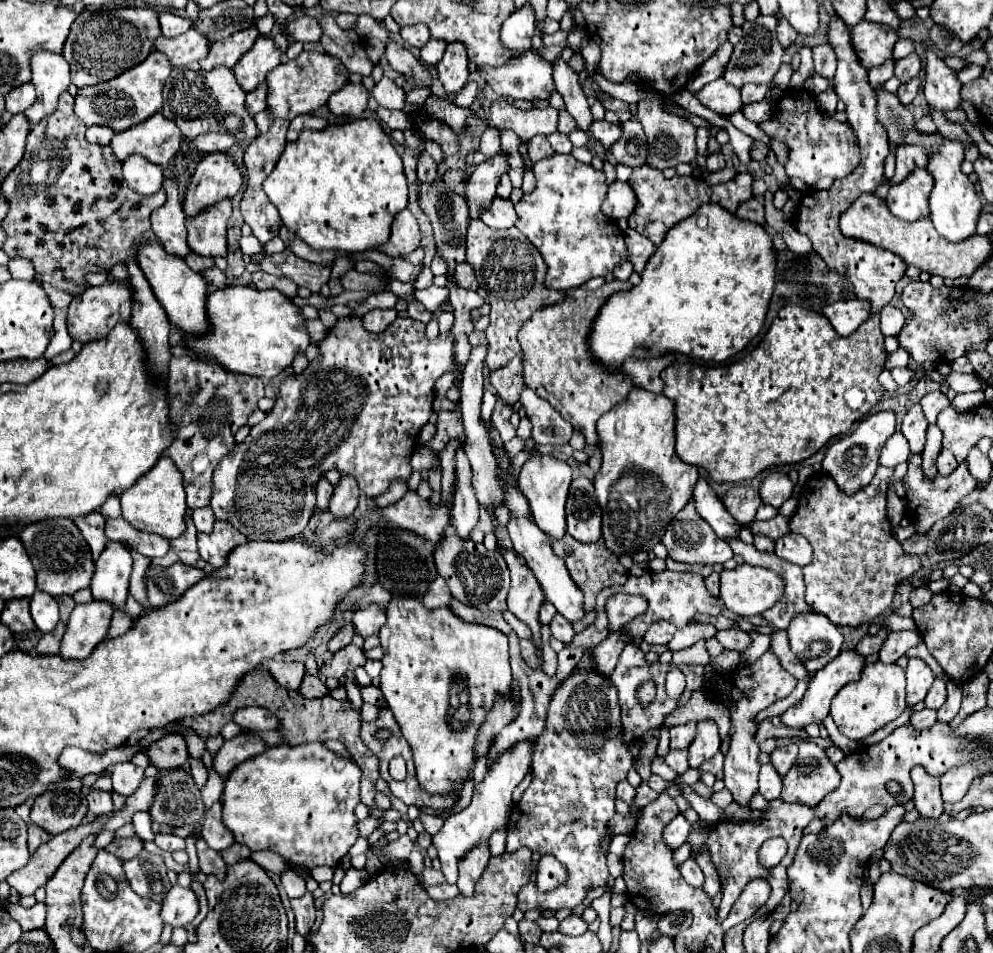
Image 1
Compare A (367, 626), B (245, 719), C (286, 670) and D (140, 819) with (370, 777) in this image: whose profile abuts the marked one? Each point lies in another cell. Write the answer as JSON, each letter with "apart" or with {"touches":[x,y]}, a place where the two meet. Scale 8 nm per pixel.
{"A":"apart","B":{"touches":[267,710]},"C":{"touches":[277,681]},"D":"apart"}

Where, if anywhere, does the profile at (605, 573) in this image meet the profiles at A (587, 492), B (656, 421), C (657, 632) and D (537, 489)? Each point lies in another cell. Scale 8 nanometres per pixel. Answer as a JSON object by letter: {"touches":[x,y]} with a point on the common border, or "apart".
{"A":{"touches":[579,541]},"B":{"touches":[607,549]},"C":"apart","D":{"touches":[559,539]}}

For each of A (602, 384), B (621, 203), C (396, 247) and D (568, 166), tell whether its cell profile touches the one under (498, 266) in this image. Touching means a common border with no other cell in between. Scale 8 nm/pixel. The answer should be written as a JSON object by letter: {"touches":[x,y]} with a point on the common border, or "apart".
{"A":{"touches":[529,318]},"B":"apart","C":"apart","D":{"touches":[543,260]}}

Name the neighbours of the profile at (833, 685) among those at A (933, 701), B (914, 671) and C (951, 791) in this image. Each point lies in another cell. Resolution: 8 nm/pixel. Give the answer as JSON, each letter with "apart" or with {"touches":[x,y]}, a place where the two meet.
{"A":"apart","B":"apart","C":"apart"}

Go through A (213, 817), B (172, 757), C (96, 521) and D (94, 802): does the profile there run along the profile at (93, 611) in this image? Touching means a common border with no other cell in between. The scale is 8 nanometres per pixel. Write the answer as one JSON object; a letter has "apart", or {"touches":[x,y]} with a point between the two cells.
{"A":"apart","B":"apart","C":"apart","D":"apart"}

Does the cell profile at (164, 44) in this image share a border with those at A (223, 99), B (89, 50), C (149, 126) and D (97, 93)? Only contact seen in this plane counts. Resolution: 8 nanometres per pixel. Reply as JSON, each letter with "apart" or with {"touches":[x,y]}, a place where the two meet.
{"A":{"touches":[186,64]},"B":{"touches":[155,40]},"C":"apart","D":{"touches":[165,56]}}

